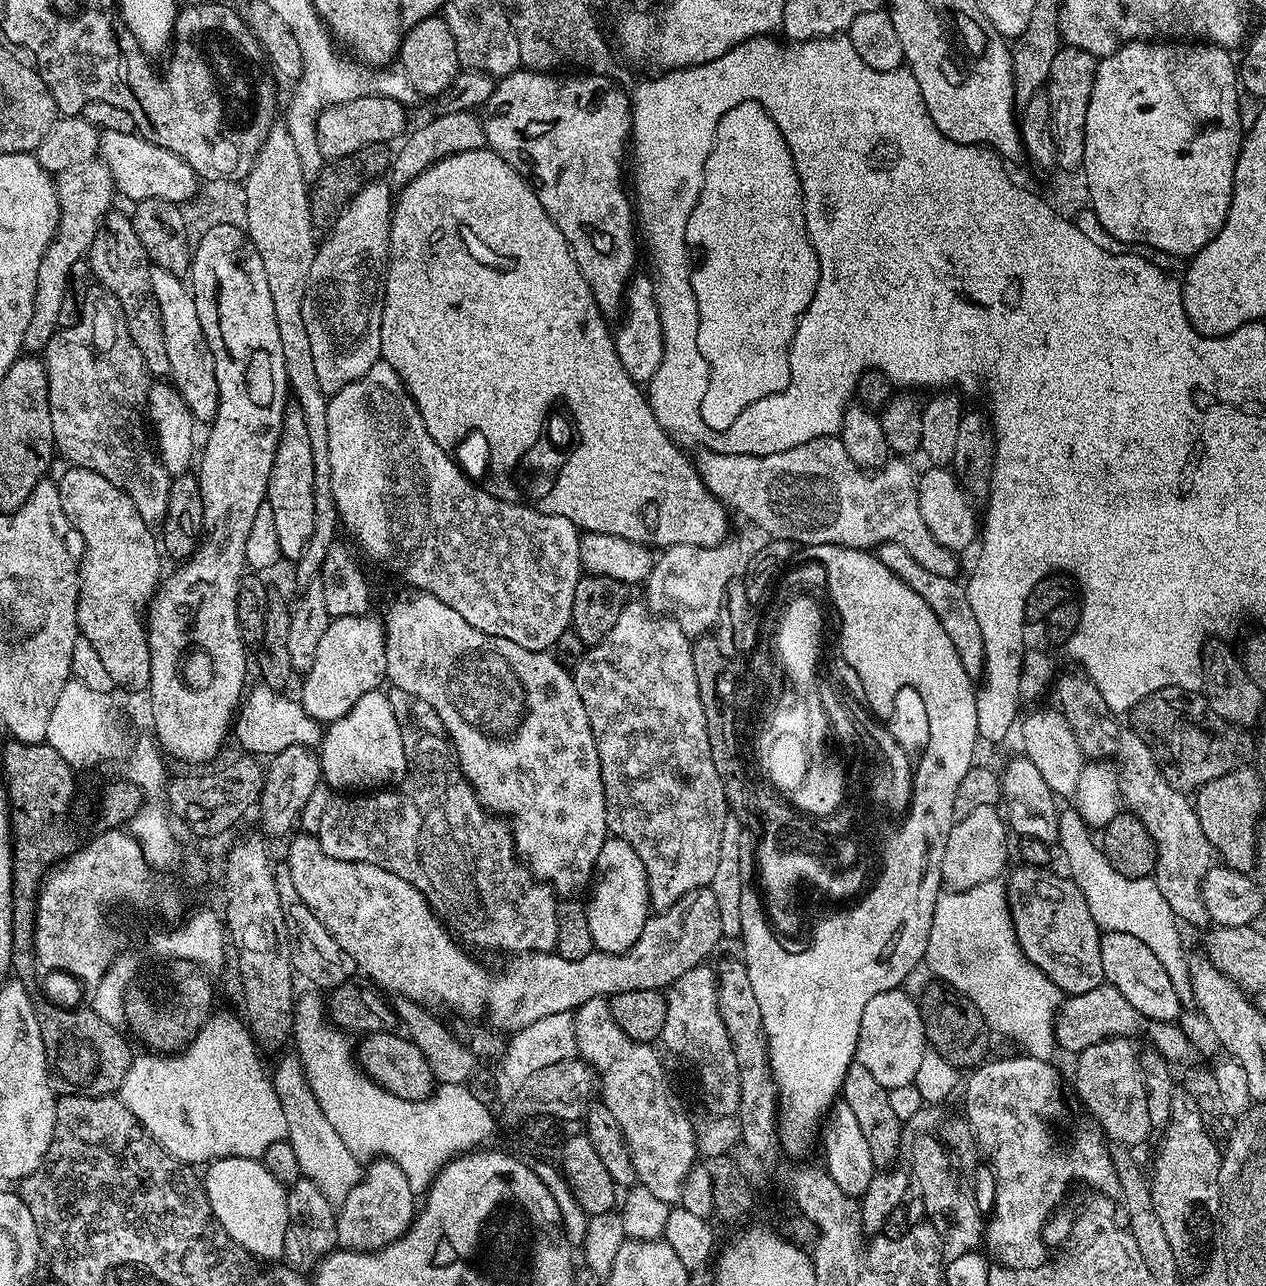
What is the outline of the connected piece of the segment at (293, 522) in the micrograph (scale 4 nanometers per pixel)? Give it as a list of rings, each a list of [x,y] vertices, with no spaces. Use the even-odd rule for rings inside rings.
[[[296,402],[289,403],[284,409],[284,425],[278,438],[278,450],[274,454],[274,466],[270,470],[267,502],[274,510],[281,557],[289,562],[299,560],[310,542],[310,534],[314,534],[314,453],[310,446],[310,430],[306,430],[306,418]]]

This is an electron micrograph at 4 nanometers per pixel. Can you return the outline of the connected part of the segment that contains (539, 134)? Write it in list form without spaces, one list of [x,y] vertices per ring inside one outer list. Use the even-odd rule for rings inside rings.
[[[517,70],[508,76],[497,79],[494,94],[490,94],[490,98],[484,103],[482,119],[487,147],[498,153],[505,162],[514,166],[514,170],[522,173],[525,180],[534,185],[536,197],[542,202],[546,214],[550,214],[554,226],[558,226],[558,230],[562,230],[562,238],[566,238],[566,242],[572,247],[572,256],[578,262],[578,266],[594,294],[597,306],[600,307],[600,311],[604,313],[605,317],[613,318],[612,316],[619,317],[621,315],[626,304],[626,289],[637,271],[635,238],[638,228],[637,225],[636,228],[632,225],[631,218],[632,214],[634,218],[634,204],[632,200],[631,202],[628,201],[628,196],[623,190],[624,180],[620,177],[624,172],[624,146],[627,142],[629,145],[632,131],[632,106],[629,93],[627,91],[623,92],[614,81],[607,80],[608,78],[604,74],[549,74],[531,70]]]

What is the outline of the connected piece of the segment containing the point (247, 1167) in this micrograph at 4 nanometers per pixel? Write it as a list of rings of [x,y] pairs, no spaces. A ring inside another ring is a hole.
[[[222,1158],[221,1160],[213,1159],[212,1164],[208,1168],[208,1173],[203,1173],[202,1179],[204,1181],[204,1189],[208,1195],[208,1201],[210,1202],[210,1210],[214,1214],[216,1220],[222,1226],[222,1230],[226,1230],[226,1234],[230,1234],[230,1238],[234,1242],[238,1242],[238,1246],[242,1246],[247,1252],[252,1253],[253,1256],[259,1258],[264,1262],[276,1262],[281,1259],[280,1256],[284,1252],[284,1239],[288,1236],[288,1224],[290,1228],[290,1217],[288,1215],[288,1194],[285,1185],[278,1182],[278,1178],[274,1178],[274,1174],[270,1174],[270,1170],[266,1170],[266,1166],[259,1159],[251,1160],[250,1158]]]

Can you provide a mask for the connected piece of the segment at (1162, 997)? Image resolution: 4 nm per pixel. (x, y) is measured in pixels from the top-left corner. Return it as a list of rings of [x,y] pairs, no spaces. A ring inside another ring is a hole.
[[[1105,932],[1100,940],[1105,981],[1116,987],[1145,1021],[1179,1021],[1182,998],[1174,990],[1166,970],[1162,970],[1162,962],[1158,962],[1154,950],[1142,938],[1121,932]]]

